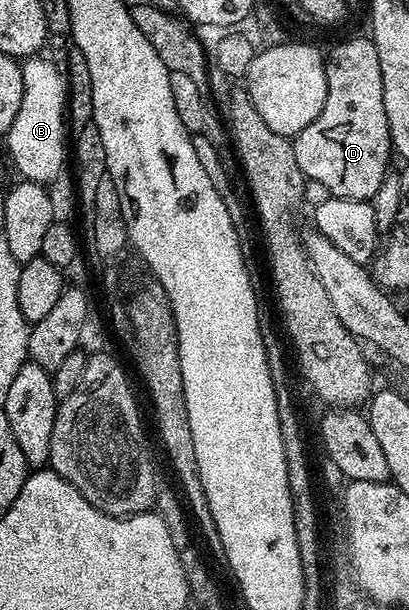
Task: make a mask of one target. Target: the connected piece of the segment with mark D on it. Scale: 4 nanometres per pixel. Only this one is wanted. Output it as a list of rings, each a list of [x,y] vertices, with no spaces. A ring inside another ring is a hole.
[[[350,38],[342,42],[326,58],[326,83],[328,92],[320,116],[308,124],[293,139],[296,164],[300,164],[303,175],[316,184],[324,184],[335,198],[348,200],[373,200],[380,184],[388,177],[386,170],[392,159],[388,112],[384,112],[384,84],[380,72],[380,56],[373,41],[366,38]]]

